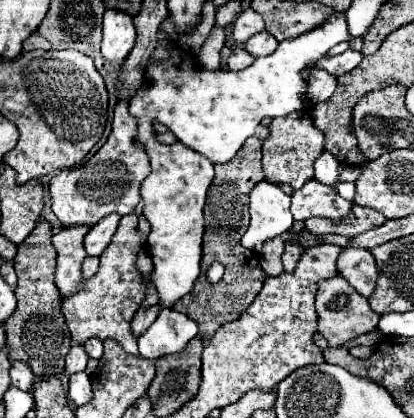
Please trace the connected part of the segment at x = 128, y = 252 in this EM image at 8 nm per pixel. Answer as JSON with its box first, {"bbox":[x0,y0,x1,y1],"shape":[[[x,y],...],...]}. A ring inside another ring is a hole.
{"bbox":[62,215,144,357],"shape":[[[124,215],[120,219],[118,231],[112,237],[112,243],[108,249],[100,255],[100,269],[94,277],[86,279],[82,289],[66,299],[62,299],[62,313],[66,317],[68,329],[72,333],[74,343],[84,343],[90,337],[98,339],[116,339],[126,353],[138,357],[138,345],[136,337],[130,333],[130,321],[134,313],[138,311],[142,299],[144,299],[144,287],[142,287],[142,277],[136,269],[136,255],[142,247],[142,239],[138,237],[136,231],[138,217]]]}

